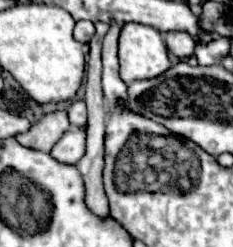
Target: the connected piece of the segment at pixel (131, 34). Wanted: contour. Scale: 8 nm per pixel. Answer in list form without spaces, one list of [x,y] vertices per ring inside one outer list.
[[[122,25],[118,59],[124,83],[152,79],[170,69],[162,35],[148,25]]]

